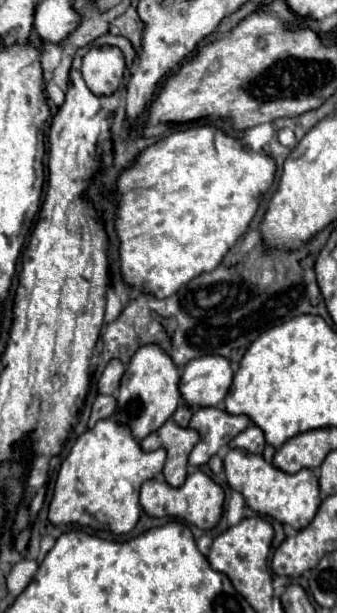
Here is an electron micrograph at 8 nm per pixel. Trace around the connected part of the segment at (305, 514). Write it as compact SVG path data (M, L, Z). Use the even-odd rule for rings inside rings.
M231 449L223 463L229 487L241 493L247 507L251 507L255 513L269 515L283 525L291 525L297 531L307 527L307 523L311 523L315 517L315 511L321 503L321 493L319 481L309 469L301 469L299 473L289 475L267 463L261 455L249 455L243 449Z

